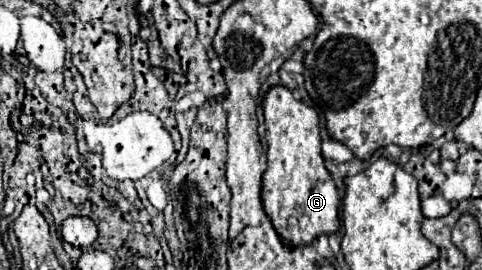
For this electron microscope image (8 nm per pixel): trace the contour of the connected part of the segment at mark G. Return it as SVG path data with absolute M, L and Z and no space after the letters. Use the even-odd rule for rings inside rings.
M275 86L263 100L267 170L263 172L261 200L275 232L289 248L311 244L321 234L339 230L339 194L321 156L319 116L311 106L295 100L293 94Z

